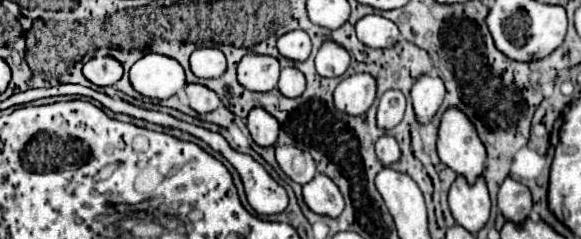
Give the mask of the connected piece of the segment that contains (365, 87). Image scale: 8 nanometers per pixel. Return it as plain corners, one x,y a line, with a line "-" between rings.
368,73
346,77
334,91
334,105
348,115
362,115
370,109
376,97
376,81

